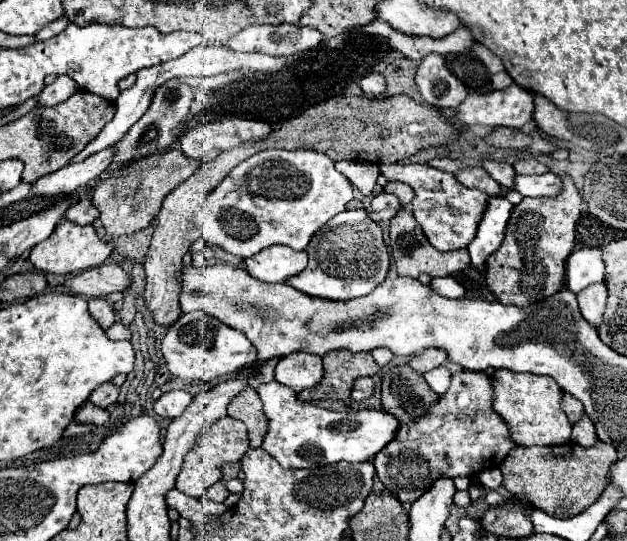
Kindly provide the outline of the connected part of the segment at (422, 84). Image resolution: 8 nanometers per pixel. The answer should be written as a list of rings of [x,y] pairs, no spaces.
[[[438,53],[422,59],[416,85],[424,101],[440,109],[456,109],[468,95],[468,87],[446,69],[444,57]]]

